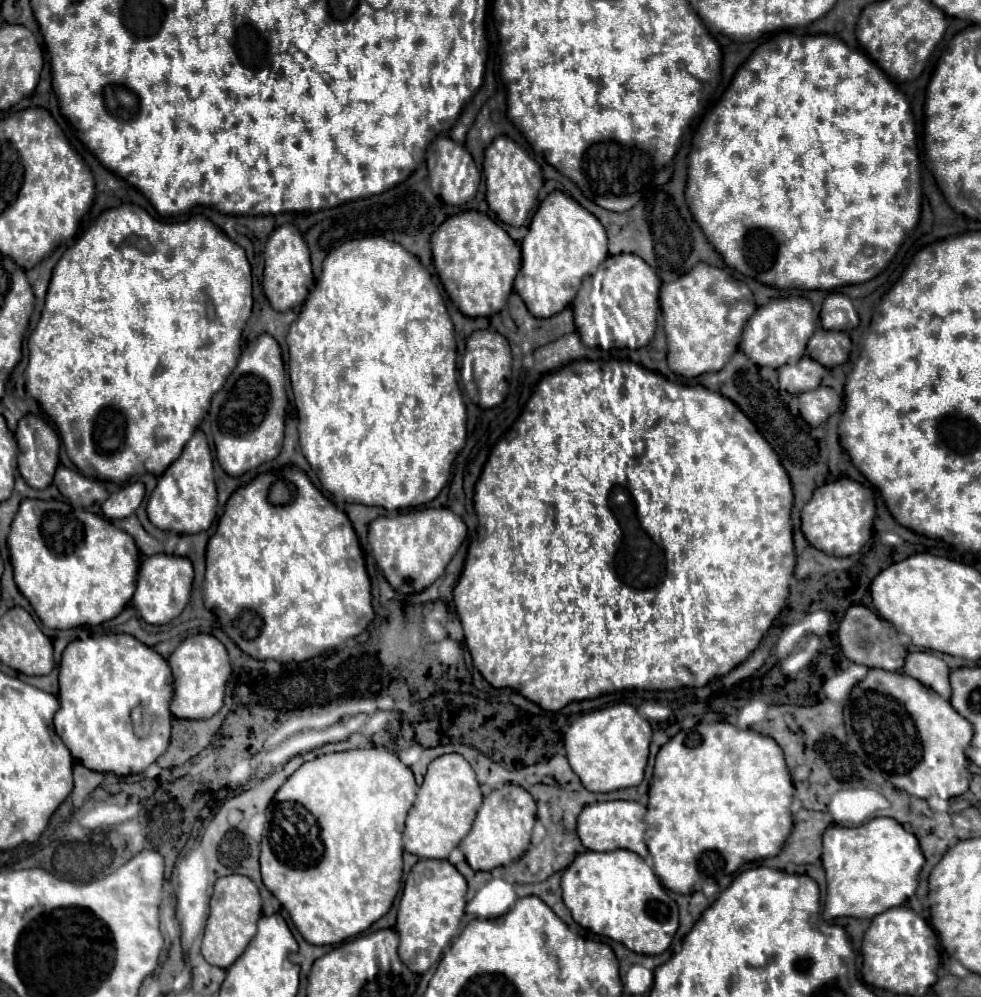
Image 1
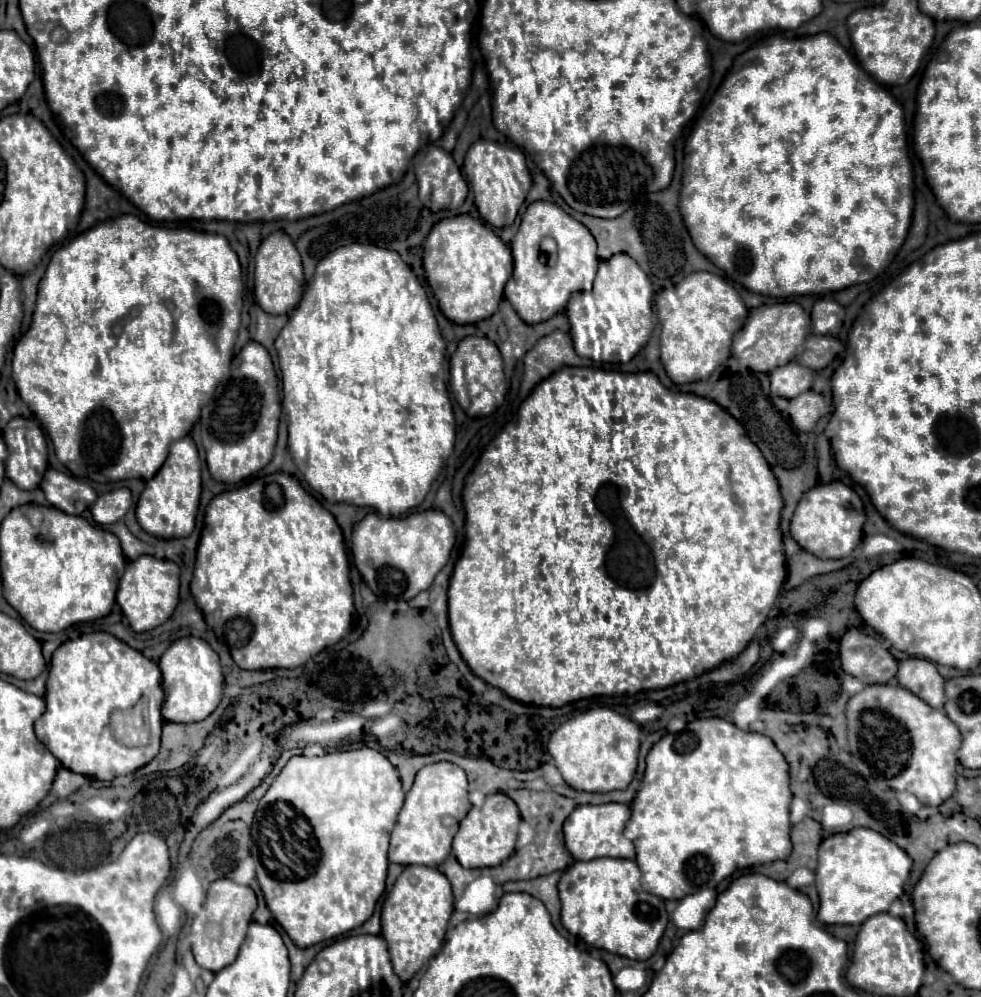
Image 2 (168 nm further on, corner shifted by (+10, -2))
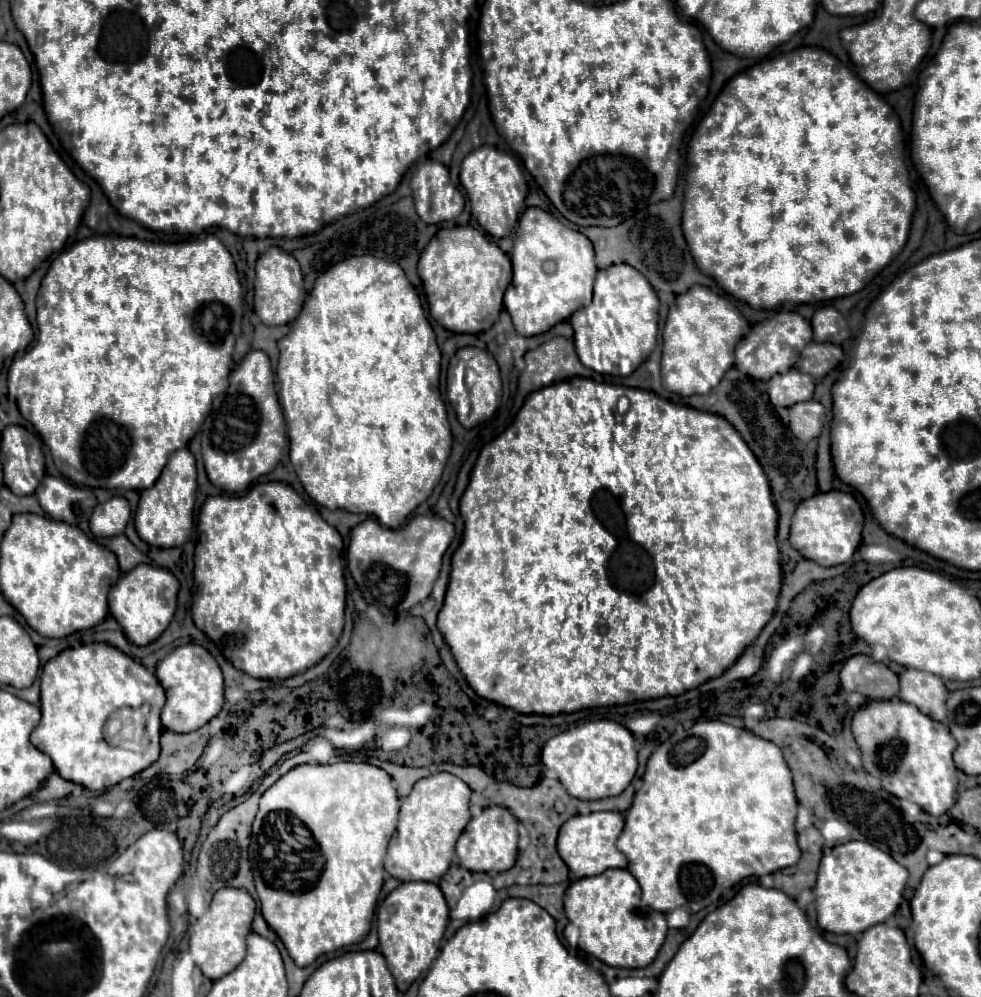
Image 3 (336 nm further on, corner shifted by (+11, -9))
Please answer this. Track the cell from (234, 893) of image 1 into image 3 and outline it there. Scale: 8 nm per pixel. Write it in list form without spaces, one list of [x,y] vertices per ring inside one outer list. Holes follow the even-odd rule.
[[[221,888],[215,892],[209,910],[197,920],[197,924],[193,924],[189,936],[189,952],[207,978],[219,980],[243,962],[245,938],[251,932],[253,914],[255,914],[255,900],[245,890]]]

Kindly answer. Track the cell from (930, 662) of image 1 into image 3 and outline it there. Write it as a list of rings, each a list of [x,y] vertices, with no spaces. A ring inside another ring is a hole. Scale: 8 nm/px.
[[[907,668],[899,676],[899,698],[917,706],[923,714],[931,716],[933,720],[943,722],[947,718],[947,688],[943,680],[935,674]]]

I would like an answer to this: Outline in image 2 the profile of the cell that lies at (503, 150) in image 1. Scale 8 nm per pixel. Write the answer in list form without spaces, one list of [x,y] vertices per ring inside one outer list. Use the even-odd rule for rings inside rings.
[[[482,139],[468,149],[462,169],[482,219],[492,227],[512,225],[532,185],[524,153],[508,144]]]

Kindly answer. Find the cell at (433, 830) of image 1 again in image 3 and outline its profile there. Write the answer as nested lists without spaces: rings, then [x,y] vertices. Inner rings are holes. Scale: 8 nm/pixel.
[[[449,772],[421,778],[421,782],[413,786],[409,798],[401,804],[399,824],[389,840],[389,850],[385,856],[385,870],[401,882],[439,882],[439,878],[449,870],[455,854],[455,842],[471,818],[469,796],[469,786]]]

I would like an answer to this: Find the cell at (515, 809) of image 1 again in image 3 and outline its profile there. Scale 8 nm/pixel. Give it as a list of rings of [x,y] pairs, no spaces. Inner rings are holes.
[[[489,806],[481,812],[481,816],[471,818],[471,822],[465,826],[463,834],[457,840],[455,852],[459,864],[471,872],[505,872],[515,864],[517,840],[517,818],[503,806]]]

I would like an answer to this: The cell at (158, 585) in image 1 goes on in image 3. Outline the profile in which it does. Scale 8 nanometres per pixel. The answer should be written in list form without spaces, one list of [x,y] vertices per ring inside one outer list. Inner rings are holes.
[[[139,564],[131,572],[123,574],[121,580],[109,590],[109,610],[121,624],[125,636],[137,644],[145,646],[157,640],[169,626],[177,608],[179,580],[165,568],[155,568],[151,564]]]

